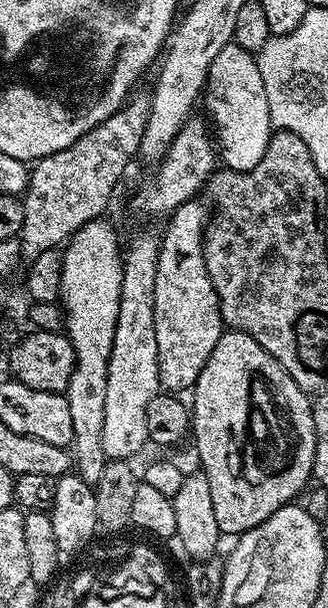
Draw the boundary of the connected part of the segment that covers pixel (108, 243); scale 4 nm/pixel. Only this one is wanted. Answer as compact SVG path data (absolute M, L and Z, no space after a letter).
M105 220L87 222L75 230L62 250L60 259L60 285L58 302L62 307L62 330L66 340L74 348L76 367L66 387L66 397L70 404L70 417L74 420L74 436L70 450L75 457L75 473L93 488L102 480L102 472L109 462L103 451L102 426L105 419L105 397L107 384L107 366L114 347L115 328L118 325L119 297L122 293L123 257L122 242L116 230Z

